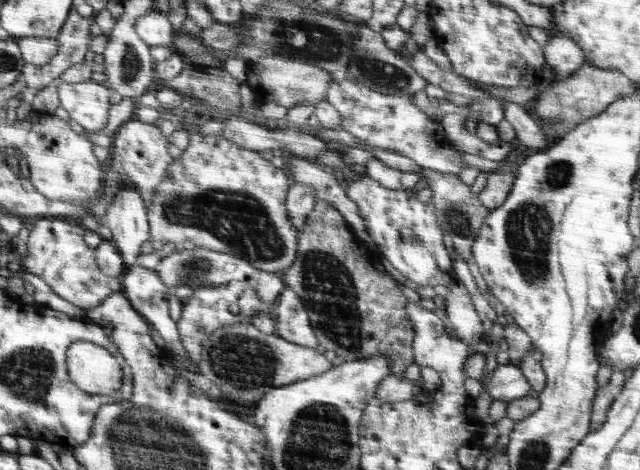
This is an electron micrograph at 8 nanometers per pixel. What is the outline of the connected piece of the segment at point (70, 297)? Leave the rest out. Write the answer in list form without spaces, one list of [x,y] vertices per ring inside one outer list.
[[[38,217],[31,220],[29,230],[27,257],[19,260],[22,269],[43,279],[61,299],[88,310],[101,304],[105,297],[121,291],[121,279],[107,277],[99,269],[95,250],[83,240],[85,227],[64,217]]]

